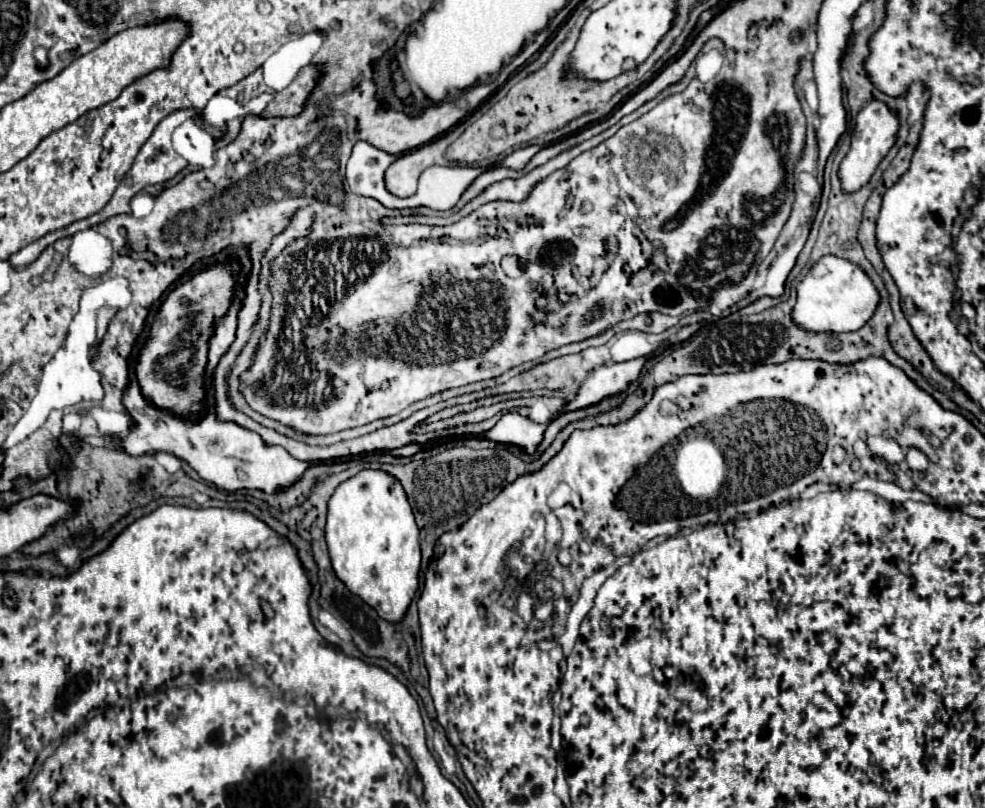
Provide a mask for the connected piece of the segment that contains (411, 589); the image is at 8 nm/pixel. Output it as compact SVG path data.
M372 468L344 480L328 500L326 542L332 568L346 588L374 606L380 618L402 620L418 590L420 530L400 480Z

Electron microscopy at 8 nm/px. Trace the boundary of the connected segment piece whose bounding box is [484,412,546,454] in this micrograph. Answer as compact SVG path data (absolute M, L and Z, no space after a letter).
M516 412L504 414L494 428L490 428L484 436L494 442L506 442L522 446L526 452L534 452L542 440L544 424L536 424L526 416L520 416Z

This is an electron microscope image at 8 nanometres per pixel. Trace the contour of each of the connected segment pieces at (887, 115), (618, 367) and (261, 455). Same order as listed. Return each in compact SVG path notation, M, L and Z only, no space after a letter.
M872 100L858 112L856 126L852 132L850 152L844 156L844 160L840 162L840 168L838 168L838 178L840 178L840 186L842 186L844 194L858 192L862 186L866 186L870 182L876 166L888 154L888 150L894 146L896 134L898 134L898 118L894 112L890 112L890 108L884 102Z
M634 358L628 362L614 362L594 368L582 382L576 398L570 402L570 410L584 408L600 402L606 396L624 392L626 386L640 376L646 358Z
M130 376L130 382L124 388L122 404L134 420L130 434L124 438L120 436L116 438L122 452L132 456L140 456L150 450L170 452L176 458L186 460L200 474L202 480L212 482L214 486L224 488L226 492L236 492L238 488L250 488L250 490L256 488L264 492L274 492L276 488L290 486L292 482L296 482L302 476L302 472L310 466L308 462L290 456L286 448L266 444L252 430L238 426L236 422L218 420L212 410L198 422L188 422L176 418L170 412L158 410L156 406L148 404L142 398L134 376Z

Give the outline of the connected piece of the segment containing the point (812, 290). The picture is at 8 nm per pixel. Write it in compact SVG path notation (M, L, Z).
M824 256L820 258L804 276L804 280L796 286L796 304L790 314L792 322L812 334L818 332L854 332L862 328L874 314L880 296L872 280L866 276L866 272L860 266L854 266L852 262L846 262L838 256Z

